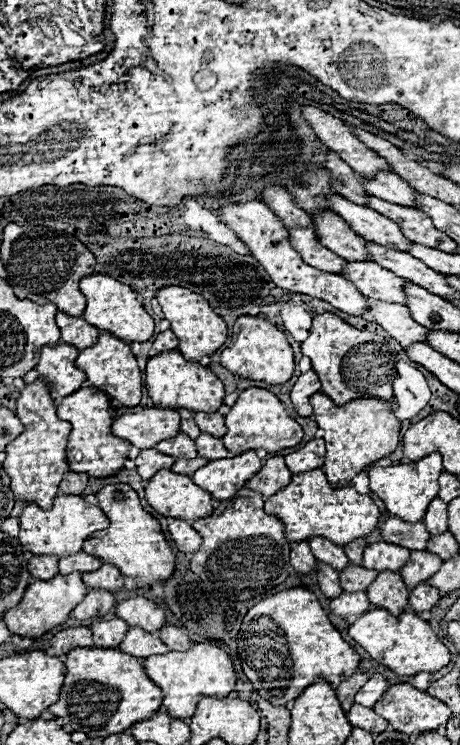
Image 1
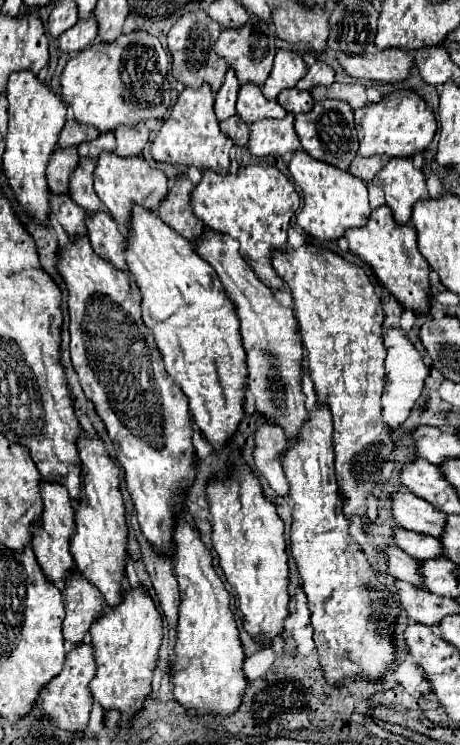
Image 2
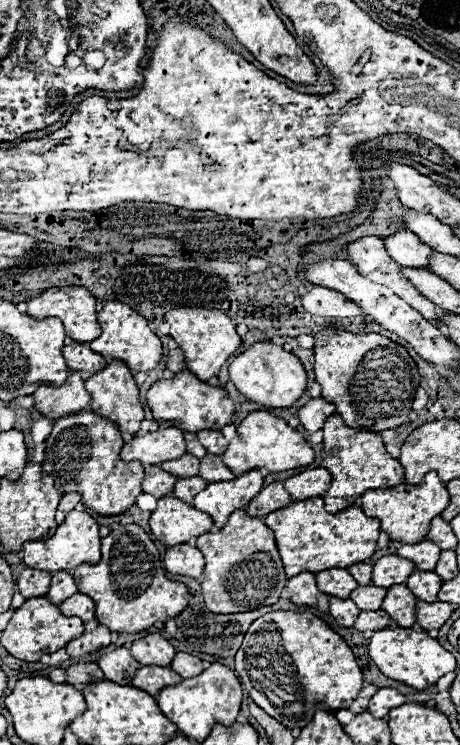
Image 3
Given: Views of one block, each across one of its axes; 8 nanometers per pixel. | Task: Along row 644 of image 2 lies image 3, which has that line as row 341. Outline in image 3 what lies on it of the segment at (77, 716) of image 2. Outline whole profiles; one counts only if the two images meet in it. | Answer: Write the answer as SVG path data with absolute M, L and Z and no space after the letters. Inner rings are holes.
M50 288L28 300L28 314L32 318L60 318L64 322L66 336L88 344L100 334L96 304L98 302L86 288Z

